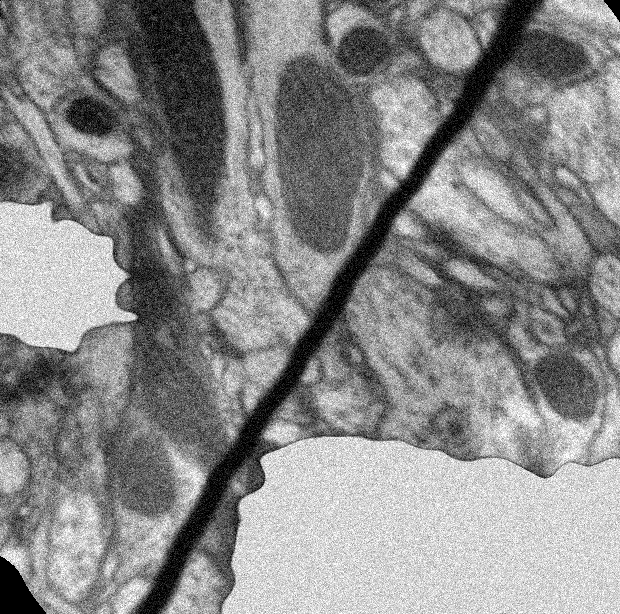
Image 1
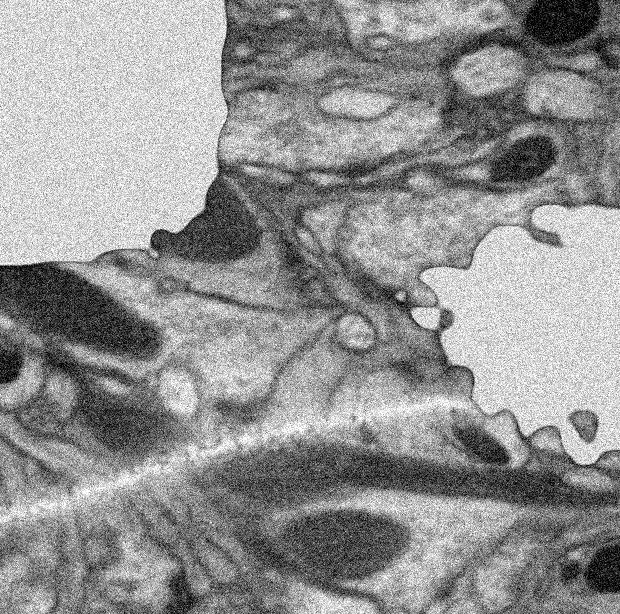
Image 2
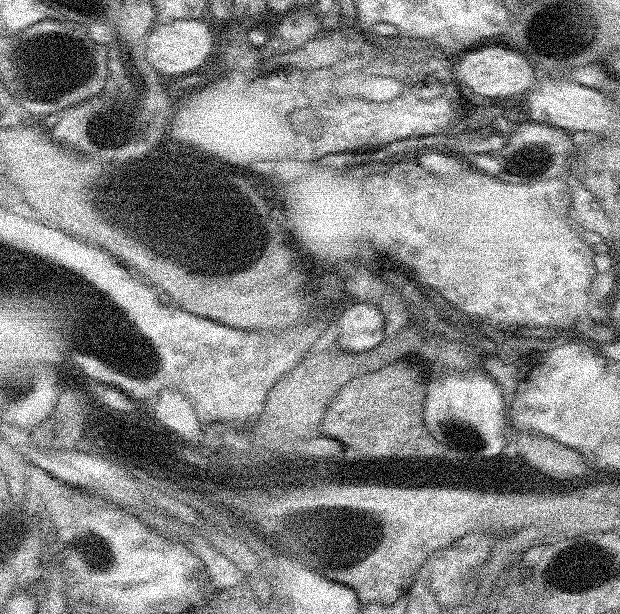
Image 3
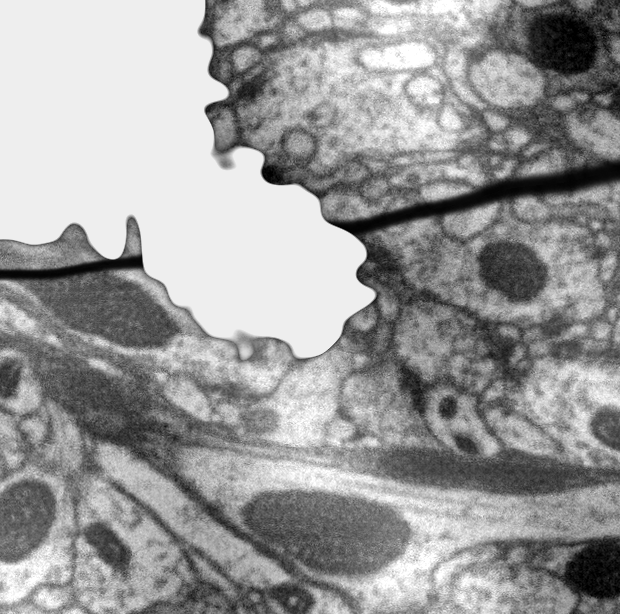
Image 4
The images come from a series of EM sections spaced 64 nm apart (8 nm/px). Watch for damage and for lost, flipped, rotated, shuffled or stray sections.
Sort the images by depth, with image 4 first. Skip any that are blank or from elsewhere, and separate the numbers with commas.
4, 3, 2, 1

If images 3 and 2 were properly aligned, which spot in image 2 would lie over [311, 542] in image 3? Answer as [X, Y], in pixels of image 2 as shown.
[311, 552]

